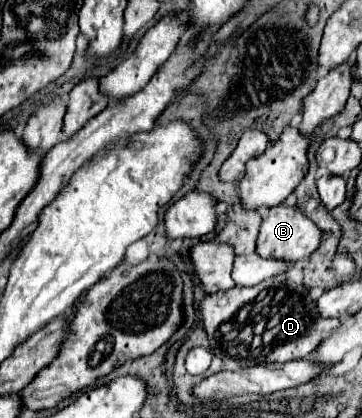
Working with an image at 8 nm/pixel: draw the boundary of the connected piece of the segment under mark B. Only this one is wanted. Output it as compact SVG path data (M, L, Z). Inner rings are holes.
M276 205L268 209L266 219L262 221L260 235L256 241L256 253L264 255L266 259L276 259L284 263L298 263L300 259L308 257L320 245L320 231L314 227L306 215L298 211L294 205Z

